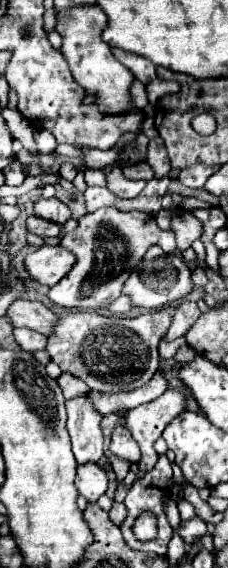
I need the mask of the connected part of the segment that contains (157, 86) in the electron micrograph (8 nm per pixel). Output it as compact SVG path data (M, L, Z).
M156 78L156 80L152 80L148 86L146 86L146 90L148 90L148 100L150 100L150 104L156 104L162 96L166 96L166 94L172 94L172 92L178 92L178 82L174 82L174 80L162 80L162 78Z

